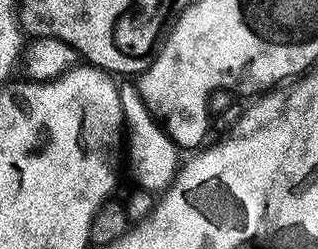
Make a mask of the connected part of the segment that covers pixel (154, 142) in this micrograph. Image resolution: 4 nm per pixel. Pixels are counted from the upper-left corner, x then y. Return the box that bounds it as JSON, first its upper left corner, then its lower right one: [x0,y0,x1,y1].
[118,80,180,194]

